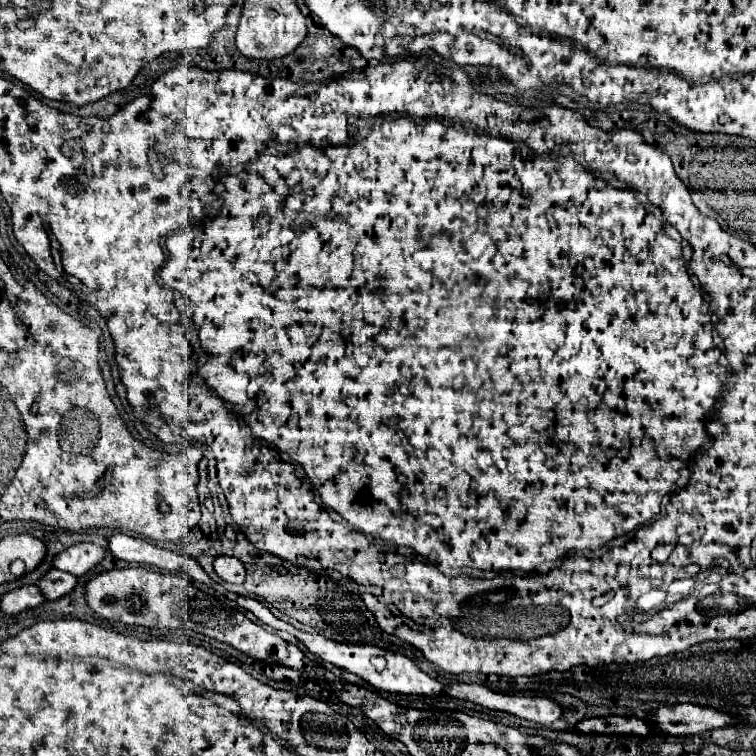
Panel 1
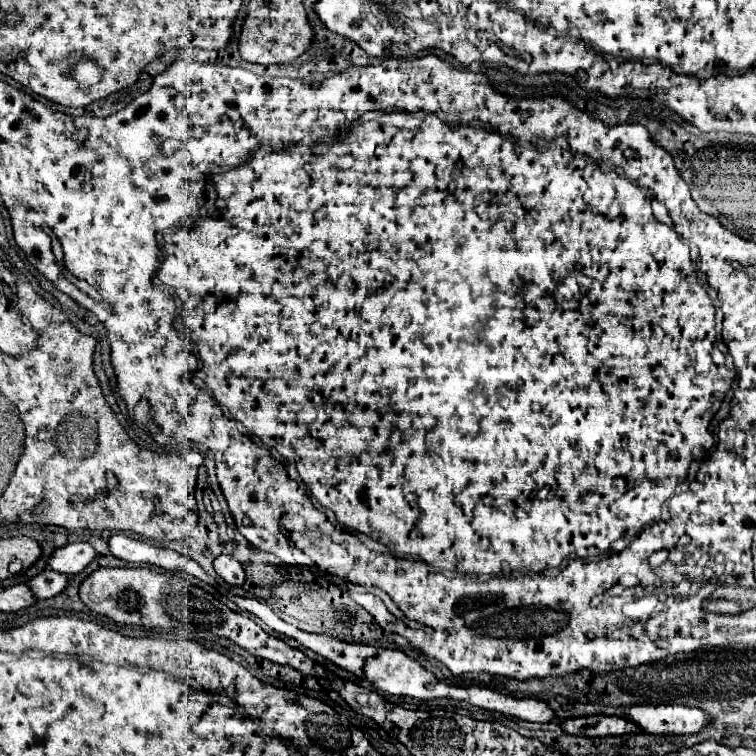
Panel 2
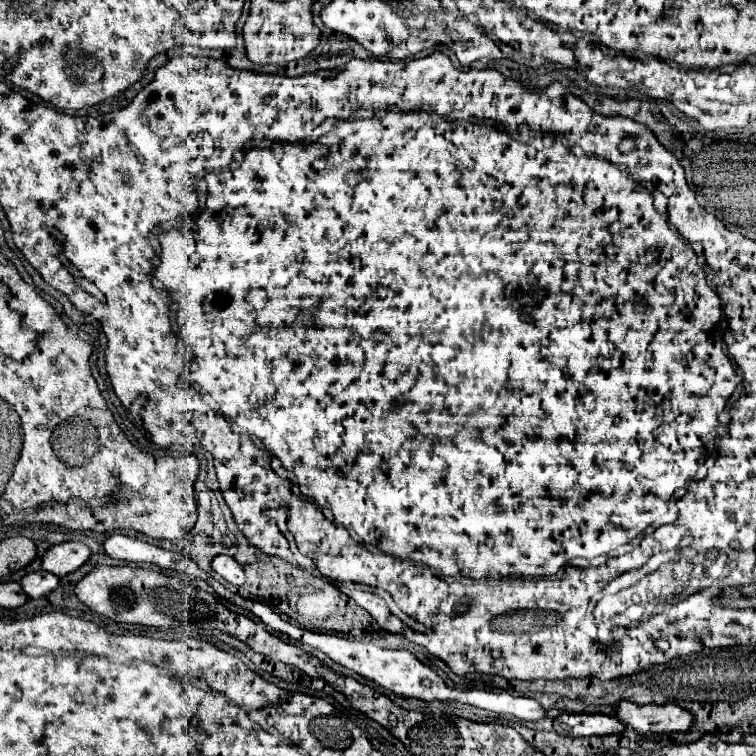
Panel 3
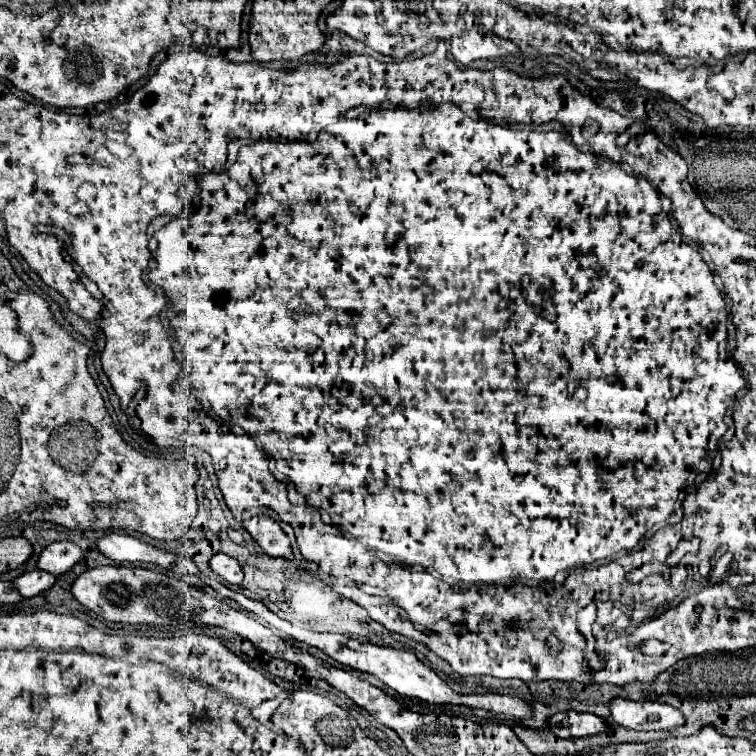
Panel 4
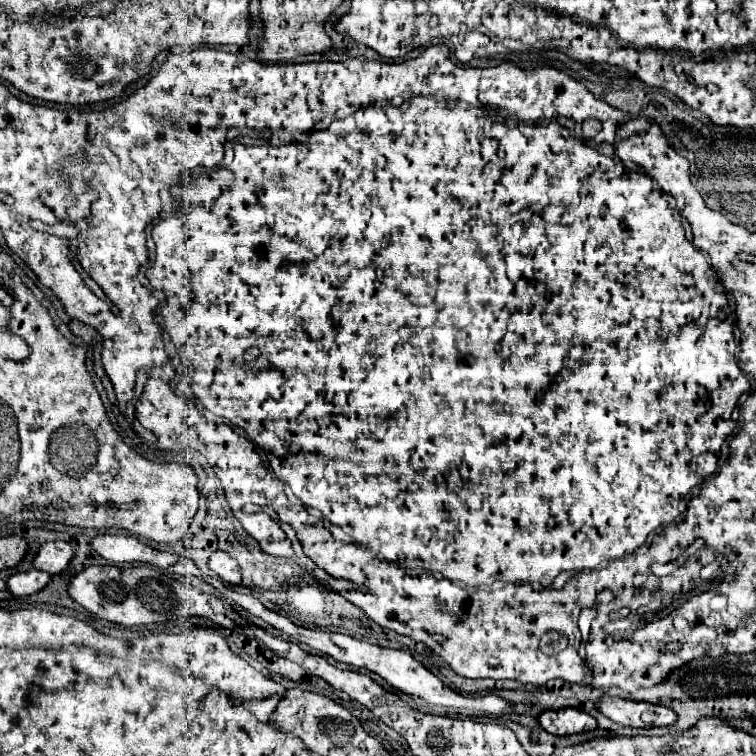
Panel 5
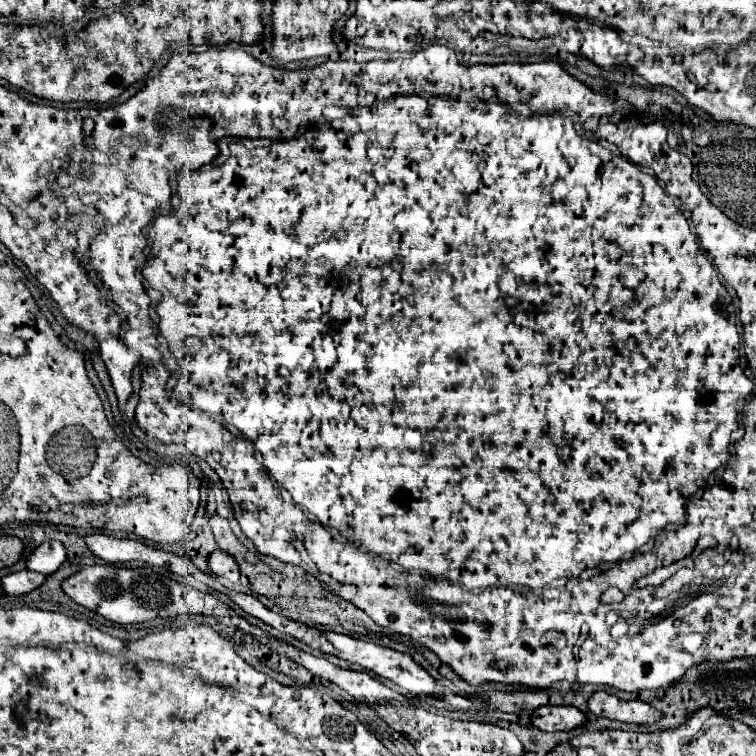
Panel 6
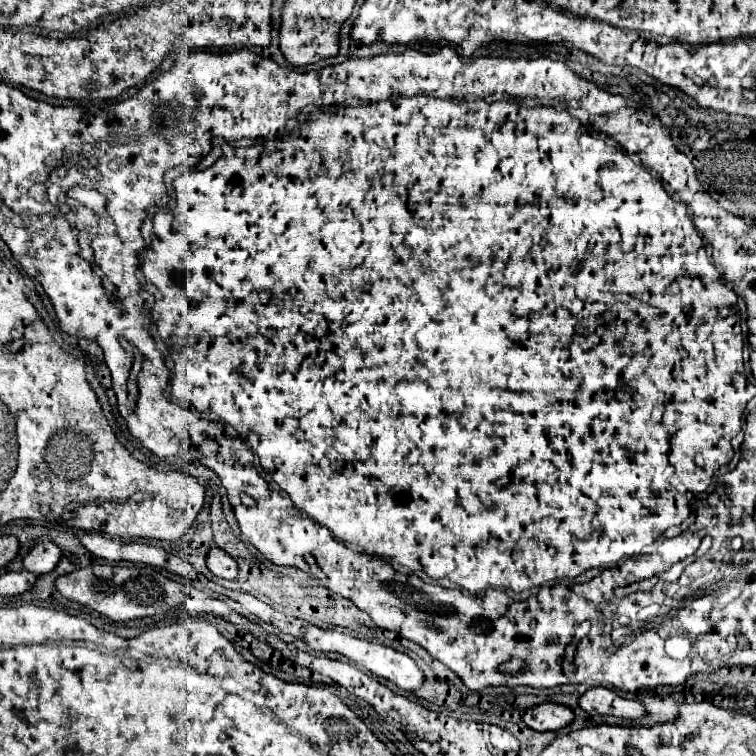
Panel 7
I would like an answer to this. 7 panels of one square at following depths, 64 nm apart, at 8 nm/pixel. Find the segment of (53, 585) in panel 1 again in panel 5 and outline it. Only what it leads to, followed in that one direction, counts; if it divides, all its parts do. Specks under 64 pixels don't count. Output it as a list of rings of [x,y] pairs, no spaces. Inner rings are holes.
[[[28,570],[28,572],[18,572],[6,580],[6,586],[10,594],[14,596],[30,596],[38,590],[42,590],[50,582],[50,576],[40,570]]]

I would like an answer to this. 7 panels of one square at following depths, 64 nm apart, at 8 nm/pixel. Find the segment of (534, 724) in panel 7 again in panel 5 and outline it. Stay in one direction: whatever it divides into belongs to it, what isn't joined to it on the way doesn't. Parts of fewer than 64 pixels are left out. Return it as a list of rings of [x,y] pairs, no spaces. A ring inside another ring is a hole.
[[[572,706],[560,710],[542,710],[536,720],[546,732],[556,736],[568,736],[596,728],[596,720],[590,714]]]

